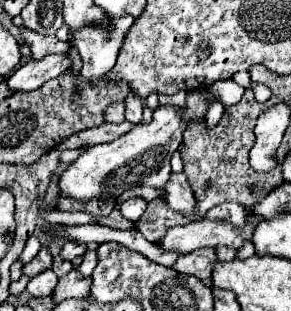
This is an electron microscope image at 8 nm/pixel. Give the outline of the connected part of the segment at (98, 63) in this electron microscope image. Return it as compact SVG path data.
M131 16L109 18L107 30L103 30L103 26L83 26L83 30L71 32L69 42L79 50L79 56L83 60L81 66L83 78L87 80L105 78L105 74L115 66L117 52L133 20L135 18Z

